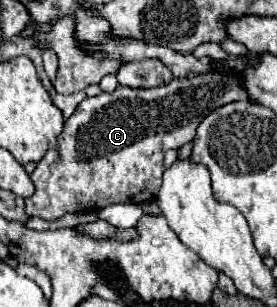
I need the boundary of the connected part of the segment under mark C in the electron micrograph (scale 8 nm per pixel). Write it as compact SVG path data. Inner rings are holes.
M202 43L198 45L198 49L194 49L194 57L196 59L210 57L214 61L220 61L226 71L212 69L196 77L184 77L184 79L176 77L170 83L154 89L130 89L130 87L118 85L112 93L100 93L96 97L84 99L76 107L72 117L64 123L62 137L58 137L58 149L48 151L44 159L36 165L34 173L30 175L36 185L36 193L30 199L26 199L26 213L30 213L30 217L56 221L66 213L98 211L114 203L148 203L156 199L162 185L164 153L168 149L178 151L182 145L190 143L194 139L196 127L214 109L228 105L232 101L252 99L242 83L244 69L258 65L258 61L252 55L248 55L248 59L240 59L222 51L218 43Z

